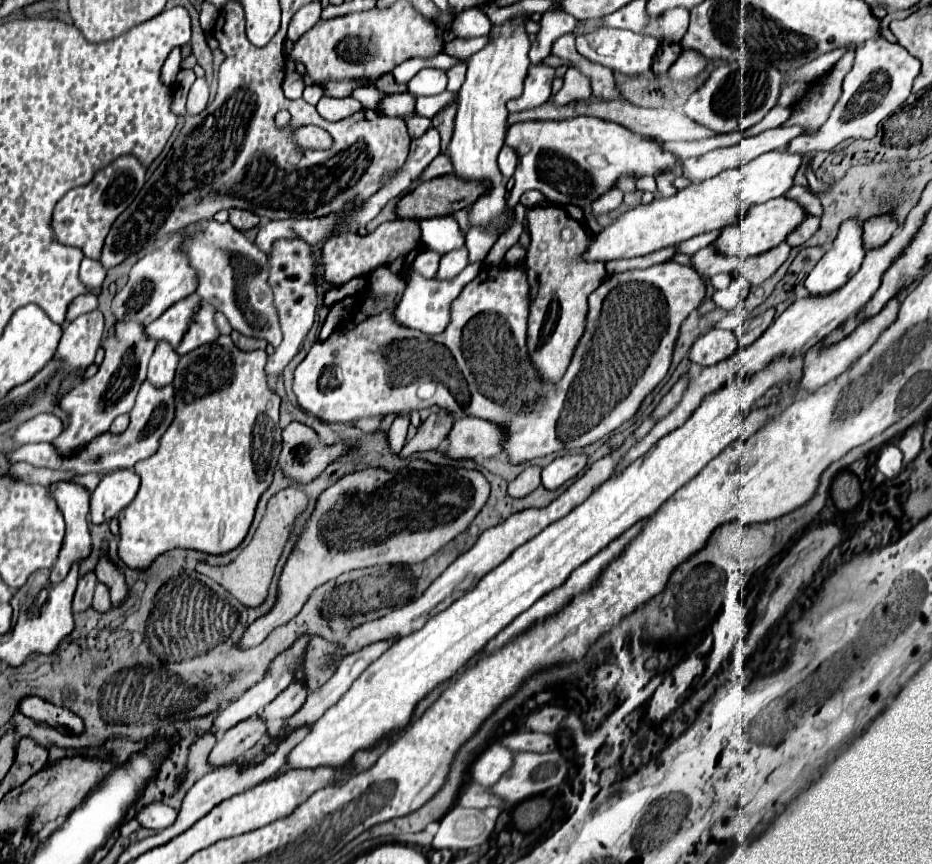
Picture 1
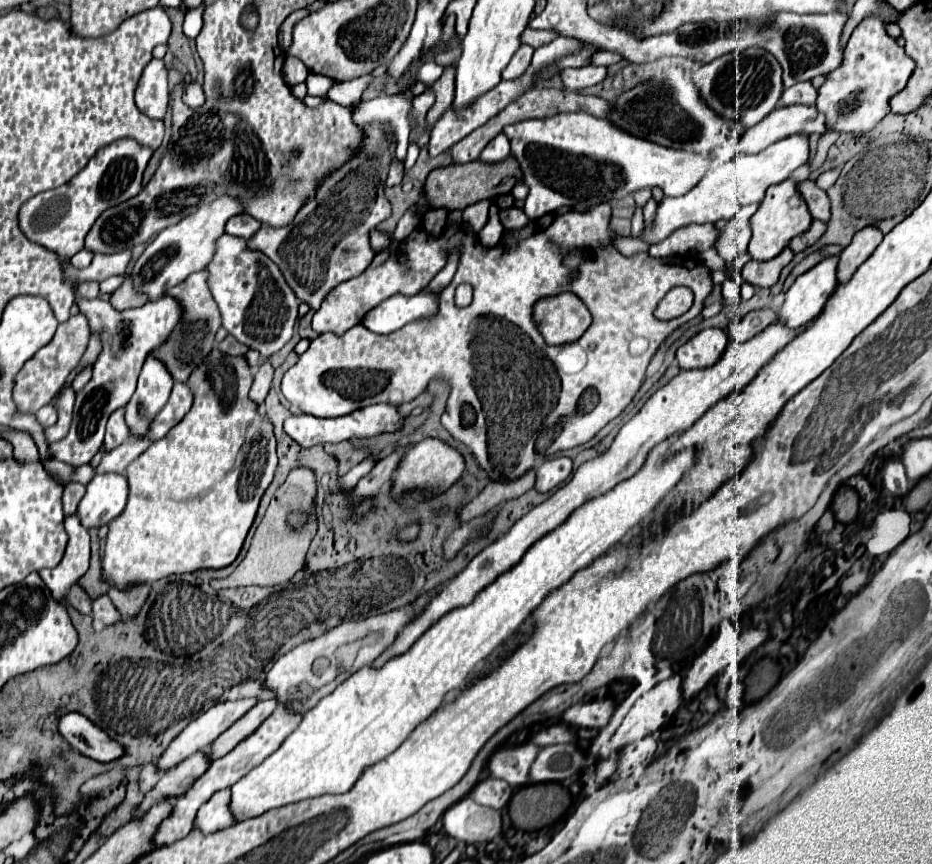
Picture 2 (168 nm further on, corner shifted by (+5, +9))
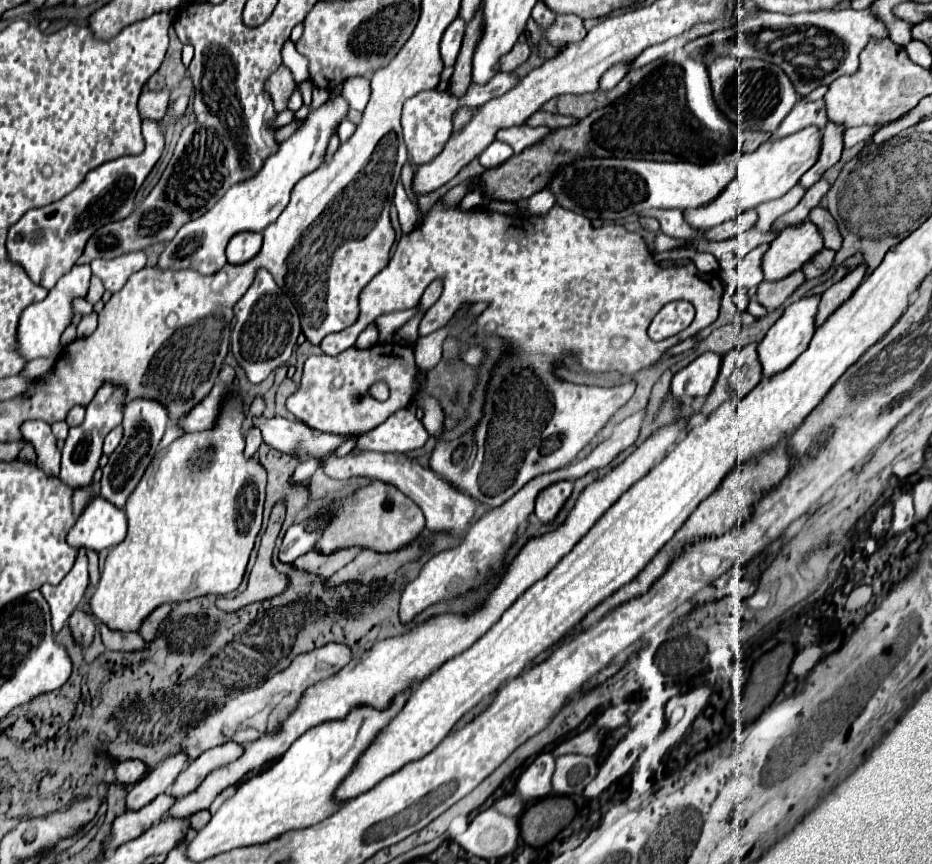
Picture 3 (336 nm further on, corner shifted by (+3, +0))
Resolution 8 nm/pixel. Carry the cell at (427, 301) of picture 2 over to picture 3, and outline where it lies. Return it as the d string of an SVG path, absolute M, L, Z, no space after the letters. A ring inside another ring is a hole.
M372 322L372 324L368 324L368 326L364 328L364 332L358 336L356 348L370 348L370 346L374 346L374 344L378 342L378 338L380 338L380 330L378 330L376 322Z

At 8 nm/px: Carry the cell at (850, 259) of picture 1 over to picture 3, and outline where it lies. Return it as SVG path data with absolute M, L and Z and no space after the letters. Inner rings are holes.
M816 294L806 296L806 298L790 304L784 310L784 314L776 320L776 324L768 330L764 340L758 344L758 358L762 362L764 376L772 376L776 372L782 372L784 368L788 368L808 348L808 342L812 340L812 336L816 332L818 304L820 304L820 296L816 296Z

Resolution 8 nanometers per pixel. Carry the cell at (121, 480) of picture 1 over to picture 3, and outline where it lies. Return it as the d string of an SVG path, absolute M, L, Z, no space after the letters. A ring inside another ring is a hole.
M96 496L86 508L84 512L78 516L74 528L68 532L68 544L72 544L74 548L88 548L88 550L104 550L104 548L112 548L116 544L120 544L126 538L126 512L122 508L116 508L112 502L108 502L102 496Z

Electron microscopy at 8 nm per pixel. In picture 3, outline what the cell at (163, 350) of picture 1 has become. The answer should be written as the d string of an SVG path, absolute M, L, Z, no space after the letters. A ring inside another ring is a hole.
M136 398L132 402L128 402L128 406L124 408L124 438L120 442L120 446L116 448L116 452L110 456L108 464L102 468L102 496L106 500L110 500L112 504L124 508L126 498L132 494L132 488L136 488L136 484L140 482L140 476L144 474L146 466L150 464L150 460L156 454L156 446L164 436L164 430L168 426L168 410L164 404L160 404L158 400L150 400L150 398Z

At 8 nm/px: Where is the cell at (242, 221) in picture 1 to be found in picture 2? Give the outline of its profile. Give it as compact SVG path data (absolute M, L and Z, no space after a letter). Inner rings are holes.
M242 213L242 215L236 215L234 219L230 219L226 223L226 233L228 235L234 235L234 237L242 237L242 239L250 239L258 229L260 229L260 221L256 221L254 217Z

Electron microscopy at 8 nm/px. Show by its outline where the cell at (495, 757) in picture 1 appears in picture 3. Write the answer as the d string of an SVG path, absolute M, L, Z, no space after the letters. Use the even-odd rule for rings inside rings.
M542 752L536 760L518 776L514 794L524 800L540 800L552 794L550 776L554 772L554 756L550 752Z

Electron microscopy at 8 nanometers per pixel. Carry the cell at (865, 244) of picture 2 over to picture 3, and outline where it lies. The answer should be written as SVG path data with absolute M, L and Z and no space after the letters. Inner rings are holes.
M862 262L858 264L854 270L850 270L840 282L832 284L824 294L822 294L822 300L820 300L820 308L818 308L818 314L816 314L816 324L820 326L844 300L848 300L848 296L852 296L852 292L858 288L858 284L862 282L862 278L866 276L866 270L868 266Z

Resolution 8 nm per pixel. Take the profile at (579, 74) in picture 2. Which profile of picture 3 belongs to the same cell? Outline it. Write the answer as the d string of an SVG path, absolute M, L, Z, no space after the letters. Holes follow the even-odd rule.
M618 64L600 78L600 90L612 90L628 72L628 64Z

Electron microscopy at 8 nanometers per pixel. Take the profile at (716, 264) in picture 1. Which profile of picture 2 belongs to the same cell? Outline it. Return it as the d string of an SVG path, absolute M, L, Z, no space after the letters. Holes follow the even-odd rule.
M752 203L742 207L736 217L728 223L728 227L722 231L716 251L720 253L720 257L724 261L734 261L738 253L744 253L748 249L748 241L752 237L752 229L750 229L750 219L754 215L754 211L758 211L760 203Z

